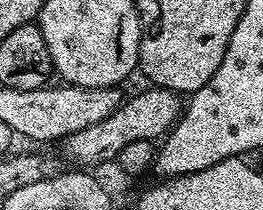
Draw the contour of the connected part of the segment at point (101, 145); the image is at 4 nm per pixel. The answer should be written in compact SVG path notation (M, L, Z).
M148 86L145 92L140 92L137 96L132 96L123 101L110 118L102 118L94 126L86 126L86 130L78 130L76 134L66 137L68 144L68 156L74 160L75 165L88 166L84 164L100 164L103 160L115 161L117 154L130 146L130 142L142 142L150 140L159 141L172 131L172 127L182 115L181 93L172 92L169 88L157 88Z

